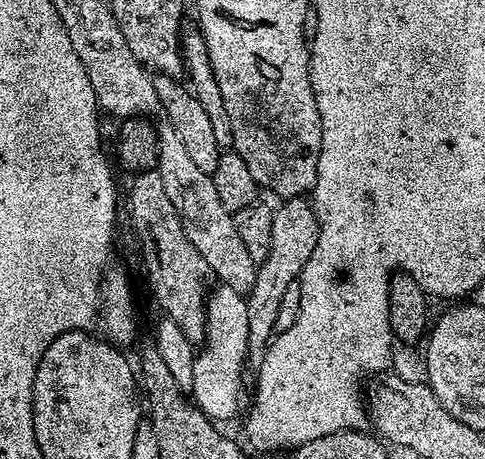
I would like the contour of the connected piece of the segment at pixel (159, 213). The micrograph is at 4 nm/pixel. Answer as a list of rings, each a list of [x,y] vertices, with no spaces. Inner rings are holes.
[[[158,172],[140,173],[127,189],[127,209],[131,212],[131,229],[139,240],[139,253],[143,256],[143,273],[155,301],[166,316],[192,343],[204,340],[207,331],[205,302],[209,296],[207,281],[203,278],[205,266],[201,255],[189,243],[183,230],[183,221],[177,215],[169,195],[165,195]]]

